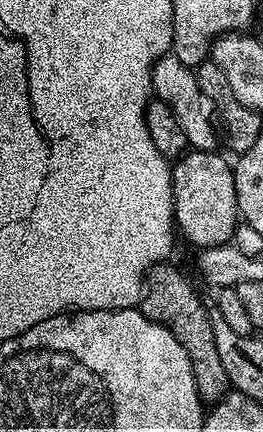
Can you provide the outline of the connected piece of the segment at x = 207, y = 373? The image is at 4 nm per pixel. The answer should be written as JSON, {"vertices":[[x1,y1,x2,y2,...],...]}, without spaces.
{"vertices":[[172,262,156,264,144,275,144,289,140,295,138,310,148,320,158,322,182,342,182,350,192,363,196,375,196,388,200,391,200,399,211,406,230,391,228,375,222,366,222,358,218,358,218,346,214,346,213,317,208,317,208,308,196,288,172,265]]}

